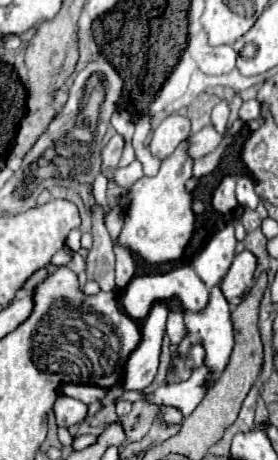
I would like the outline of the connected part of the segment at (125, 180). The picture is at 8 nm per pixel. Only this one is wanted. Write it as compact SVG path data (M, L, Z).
M134 160L130 166L126 168L118 168L116 174L114 174L114 180L124 186L124 188L130 188L136 180L140 180L144 174L142 174L142 164L138 160Z

